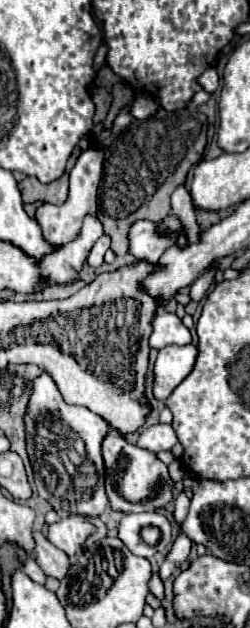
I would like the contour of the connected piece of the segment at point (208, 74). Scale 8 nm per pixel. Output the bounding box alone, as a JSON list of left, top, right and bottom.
[197,68,219,92]

